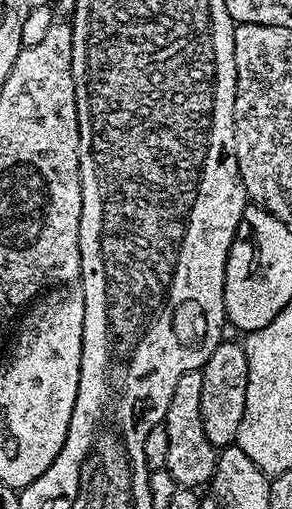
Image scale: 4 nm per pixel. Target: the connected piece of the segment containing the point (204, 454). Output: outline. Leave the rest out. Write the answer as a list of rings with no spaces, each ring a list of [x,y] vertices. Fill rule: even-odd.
[[[201,370],[189,371],[176,381],[172,401],[168,401],[168,413],[164,420],[168,433],[168,461],[164,470],[182,489],[202,489],[218,467],[218,451],[204,437],[204,421],[200,417],[200,393],[204,389]]]

